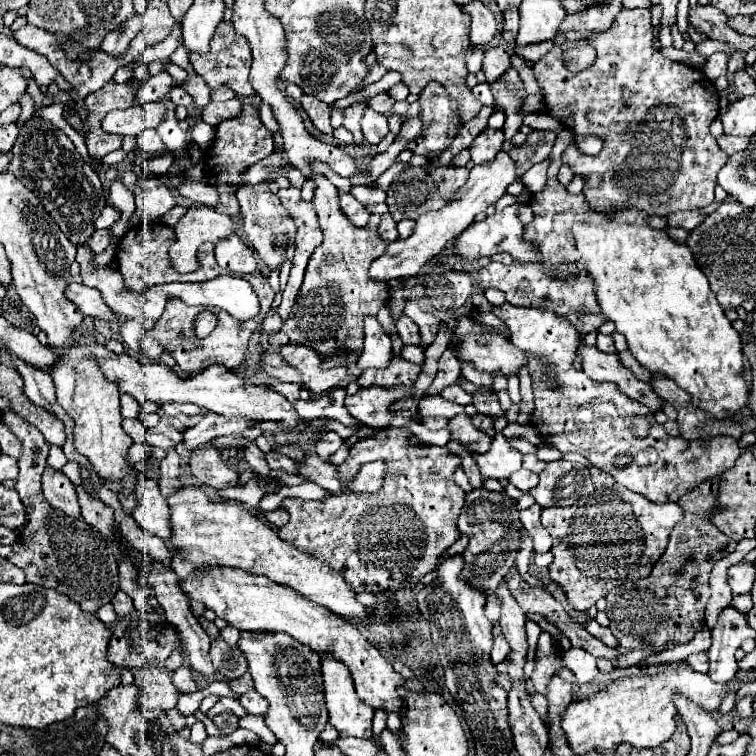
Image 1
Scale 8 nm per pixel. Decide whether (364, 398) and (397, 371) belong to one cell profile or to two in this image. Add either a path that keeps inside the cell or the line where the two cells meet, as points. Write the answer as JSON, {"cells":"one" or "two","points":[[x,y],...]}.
{"cells":"two","points":[[360,388],[370,388],[372,386],[392,388],[392,386],[397,385],[407,386],[413,384]]}

